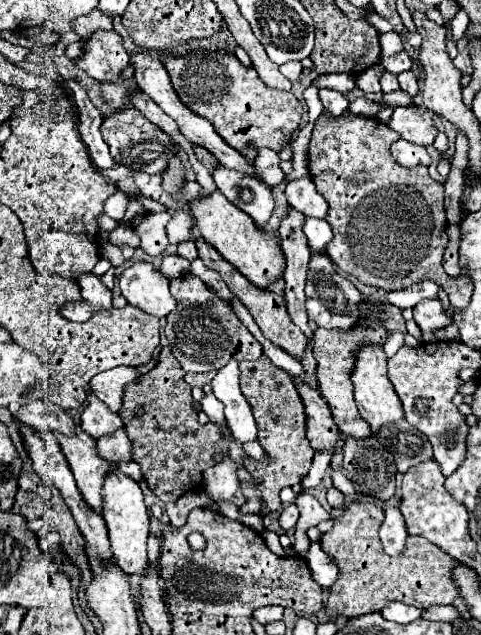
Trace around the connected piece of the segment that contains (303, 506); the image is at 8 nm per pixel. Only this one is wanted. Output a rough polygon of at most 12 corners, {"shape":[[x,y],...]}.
{"shape":[[300,493],[296,505],[296,551],[304,557],[310,541],[306,531],[330,519],[312,495]]}

